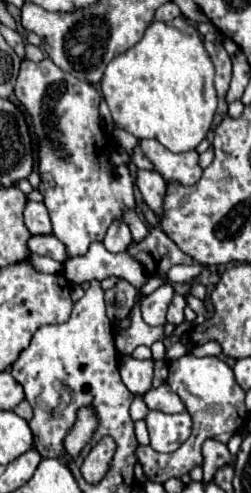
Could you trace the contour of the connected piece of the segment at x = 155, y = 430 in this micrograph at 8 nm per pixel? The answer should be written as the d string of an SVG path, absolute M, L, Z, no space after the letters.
M158 410L148 412L146 416L150 446L156 452L174 452L182 442L188 440L192 420L190 414L164 414Z

